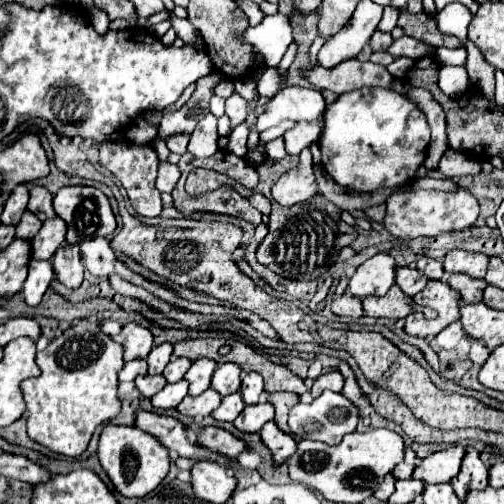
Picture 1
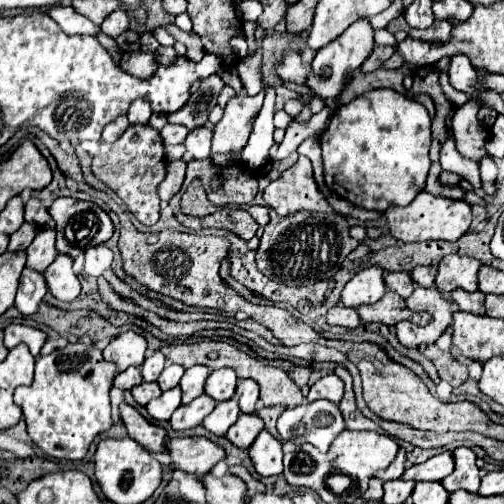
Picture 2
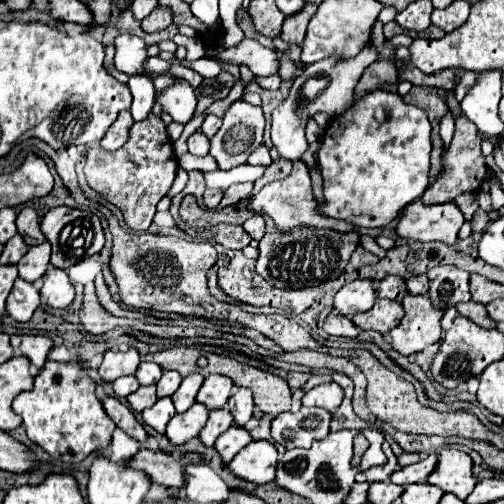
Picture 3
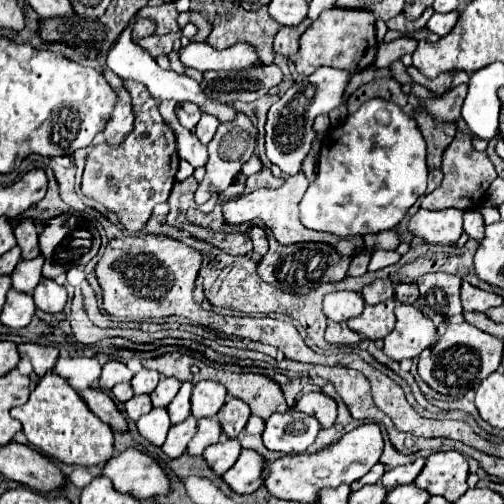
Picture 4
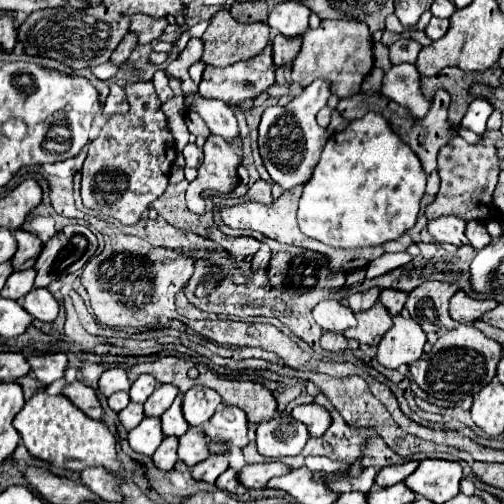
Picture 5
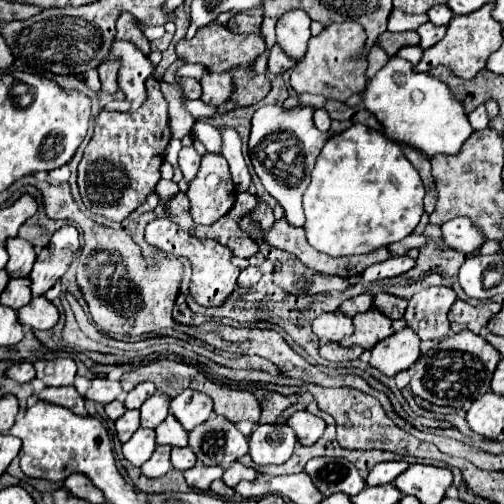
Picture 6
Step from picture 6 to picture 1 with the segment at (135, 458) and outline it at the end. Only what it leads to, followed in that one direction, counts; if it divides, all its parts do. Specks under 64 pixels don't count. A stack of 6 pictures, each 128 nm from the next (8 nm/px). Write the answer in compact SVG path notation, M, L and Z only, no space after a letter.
M180 380L176 384L168 384L162 392L158 392L152 398L152 406L154 408L162 408L162 410L176 408L186 394L188 394L188 382L186 380Z

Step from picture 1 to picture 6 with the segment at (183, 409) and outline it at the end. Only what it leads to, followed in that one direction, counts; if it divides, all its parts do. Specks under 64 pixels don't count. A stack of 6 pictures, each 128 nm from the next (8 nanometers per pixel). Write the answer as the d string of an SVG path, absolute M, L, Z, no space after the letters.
M158 446L158 448L154 450L152 458L140 468L142 474L148 476L148 478L160 478L160 476L164 476L168 470L172 470L172 466L170 466L170 450L172 450L172 448L160 448L160 446Z

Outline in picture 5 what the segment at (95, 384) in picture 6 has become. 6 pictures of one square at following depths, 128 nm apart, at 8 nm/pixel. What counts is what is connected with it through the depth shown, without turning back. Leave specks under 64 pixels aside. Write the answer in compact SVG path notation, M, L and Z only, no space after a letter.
M108 368L102 376L100 376L100 382L98 382L98 390L104 394L104 396L112 396L114 392L120 392L120 390L130 390L130 380L126 376L126 370L124 368Z

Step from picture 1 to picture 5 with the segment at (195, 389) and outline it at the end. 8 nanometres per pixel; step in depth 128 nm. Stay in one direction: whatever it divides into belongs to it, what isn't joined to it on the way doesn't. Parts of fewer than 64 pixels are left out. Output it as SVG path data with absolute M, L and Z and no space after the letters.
M178 394L178 398L174 400L174 404L162 416L162 432L164 432L164 436L176 436L176 438L180 438L188 430L188 424L184 424L184 416L180 412L180 398L182 396Z

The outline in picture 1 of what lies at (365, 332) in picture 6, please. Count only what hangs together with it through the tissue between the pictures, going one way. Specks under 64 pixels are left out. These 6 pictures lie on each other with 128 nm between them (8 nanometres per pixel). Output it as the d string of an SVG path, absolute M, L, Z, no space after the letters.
M396 284L388 290L388 294L384 296L370 296L362 302L364 314L366 316L374 316L374 318L392 318L392 320L400 320L406 318L408 314L412 314L416 310L416 304L412 304L410 296L404 296L400 292L400 288L396 288Z

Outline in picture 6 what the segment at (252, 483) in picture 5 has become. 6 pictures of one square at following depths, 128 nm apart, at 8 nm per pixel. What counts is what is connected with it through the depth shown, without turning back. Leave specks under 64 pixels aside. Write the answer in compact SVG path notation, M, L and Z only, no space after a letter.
M234 462L234 464L224 466L224 476L222 476L222 482L224 482L226 486L234 488L234 486L236 486L238 482L242 482L242 480L256 480L256 476L258 476L258 472L256 472L256 470L246 468L246 466L242 466L242 464Z

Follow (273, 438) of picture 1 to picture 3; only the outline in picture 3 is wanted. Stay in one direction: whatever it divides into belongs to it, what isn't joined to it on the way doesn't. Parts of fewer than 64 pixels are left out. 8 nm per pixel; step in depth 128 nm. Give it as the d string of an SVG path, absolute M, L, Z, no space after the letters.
M250 442L244 450L238 452L238 456L228 464L228 470L246 482L254 484L268 484L274 480L278 464L278 452L276 448L266 442Z

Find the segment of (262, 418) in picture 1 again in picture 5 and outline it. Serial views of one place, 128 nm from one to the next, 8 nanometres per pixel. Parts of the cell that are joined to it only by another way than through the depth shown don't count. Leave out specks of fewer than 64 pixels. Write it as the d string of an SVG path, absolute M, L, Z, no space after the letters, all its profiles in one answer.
M208 456L192 468L192 478L214 484L224 470L228 470L228 456Z

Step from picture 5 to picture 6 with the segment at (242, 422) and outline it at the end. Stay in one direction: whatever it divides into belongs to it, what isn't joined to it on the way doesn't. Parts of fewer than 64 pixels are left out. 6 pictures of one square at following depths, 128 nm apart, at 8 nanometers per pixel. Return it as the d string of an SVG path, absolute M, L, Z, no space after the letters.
M210 416L204 424L196 426L194 430L188 432L188 446L190 450L196 454L196 458L204 464L204 466L216 466L216 464L230 464L238 458L242 458L244 454L248 454L248 440L244 434L238 432L238 428L230 422L224 420L224 416Z

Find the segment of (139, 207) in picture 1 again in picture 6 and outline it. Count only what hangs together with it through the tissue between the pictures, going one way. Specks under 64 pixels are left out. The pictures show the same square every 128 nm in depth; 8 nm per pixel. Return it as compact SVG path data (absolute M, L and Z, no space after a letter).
M154 78L146 80L146 92L148 100L138 110L100 110L94 134L78 164L78 188L86 208L92 214L104 216L114 222L122 222L124 218L128 218L128 214L134 212L146 200L146 196L154 192L154 186L160 180L164 150L170 142L168 102L164 100Z

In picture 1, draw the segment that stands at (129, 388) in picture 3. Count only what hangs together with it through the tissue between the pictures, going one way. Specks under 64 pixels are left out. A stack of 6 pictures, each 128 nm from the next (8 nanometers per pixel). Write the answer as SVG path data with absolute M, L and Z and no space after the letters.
M130 360L130 362L126 362L124 368L120 370L118 380L120 380L120 382L132 382L136 376L144 376L146 370L148 370L146 360Z

